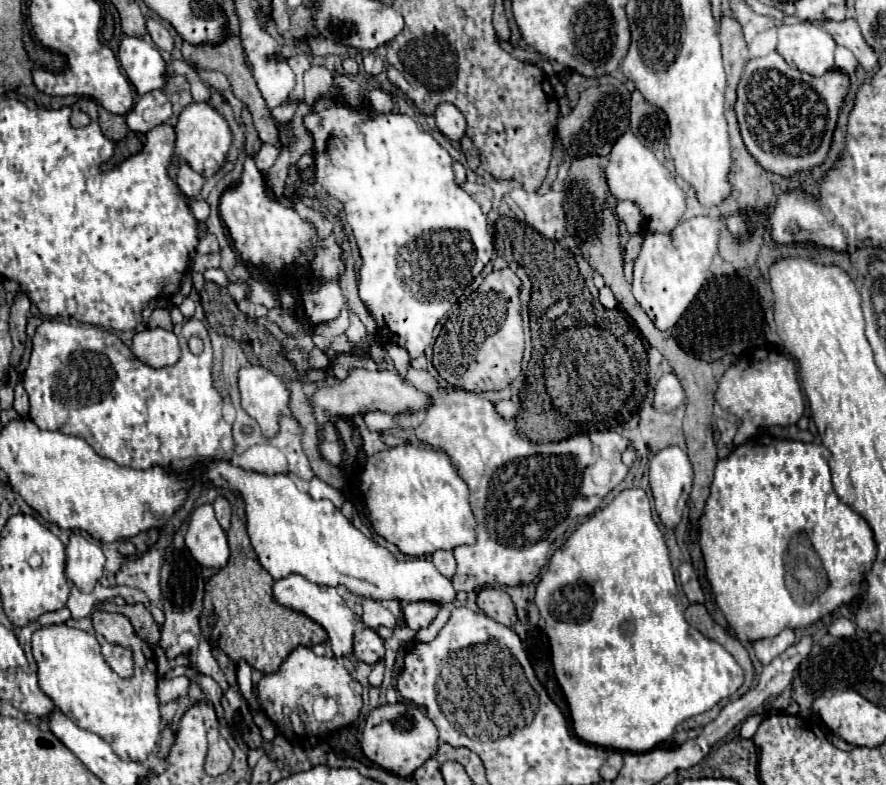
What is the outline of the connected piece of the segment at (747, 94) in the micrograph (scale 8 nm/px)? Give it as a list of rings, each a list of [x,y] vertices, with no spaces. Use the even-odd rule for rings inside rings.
[[[778,52],[752,58],[738,84],[736,116],[746,150],[756,162],[778,176],[790,178],[820,166],[830,152],[840,108],[850,92],[850,78],[830,70],[816,78],[786,64]]]

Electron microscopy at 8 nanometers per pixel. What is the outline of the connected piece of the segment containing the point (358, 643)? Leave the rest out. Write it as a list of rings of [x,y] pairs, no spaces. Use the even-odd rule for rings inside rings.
[[[360,628],[354,634],[354,658],[364,664],[376,664],[384,656],[384,642],[372,628]]]

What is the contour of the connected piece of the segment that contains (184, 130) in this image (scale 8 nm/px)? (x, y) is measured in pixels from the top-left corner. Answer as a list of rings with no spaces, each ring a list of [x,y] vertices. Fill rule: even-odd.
[[[192,102],[190,106],[186,106],[180,112],[174,130],[176,130],[176,146],[174,146],[172,162],[168,166],[170,178],[176,178],[176,166],[180,166],[180,162],[192,166],[192,170],[202,174],[204,178],[210,178],[212,174],[216,174],[220,170],[220,166],[224,164],[226,154],[230,150],[232,136],[230,136],[230,128],[226,124],[226,120],[210,104]]]

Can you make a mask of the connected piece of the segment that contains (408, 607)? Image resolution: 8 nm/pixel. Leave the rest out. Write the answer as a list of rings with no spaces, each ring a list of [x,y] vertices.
[[[408,602],[404,604],[404,618],[406,618],[406,624],[412,628],[412,630],[420,630],[420,628],[426,628],[434,616],[440,612],[442,604],[440,602]]]

